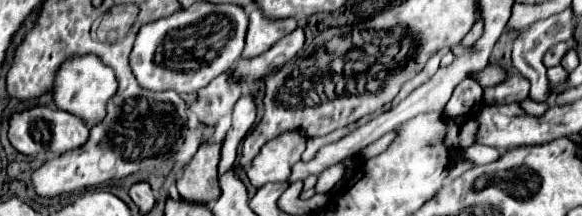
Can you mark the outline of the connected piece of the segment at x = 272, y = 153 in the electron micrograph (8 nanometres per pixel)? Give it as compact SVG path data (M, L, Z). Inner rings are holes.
M289 131L277 139L271 139L253 159L251 169L247 171L251 184L259 188L270 182L286 181L295 161L301 159L305 143L307 139L301 135L301 131Z

